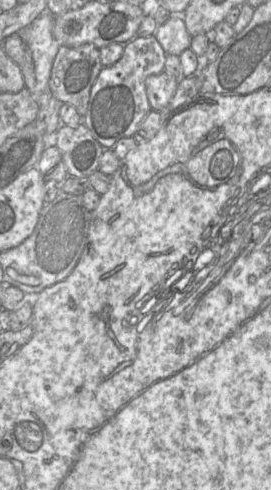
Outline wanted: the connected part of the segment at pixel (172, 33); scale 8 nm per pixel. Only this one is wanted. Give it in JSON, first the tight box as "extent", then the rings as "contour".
{"extent":[154,17,191,56],"contour":[[[173,17],[157,27],[154,37],[166,54],[179,56],[190,48],[191,36],[182,17]]]}

